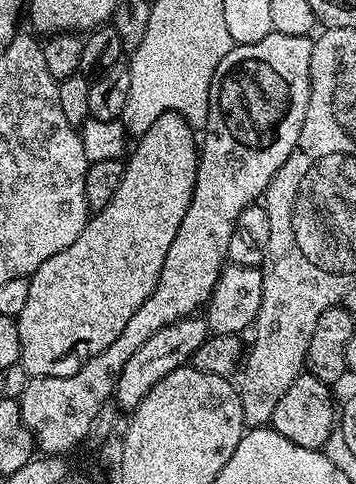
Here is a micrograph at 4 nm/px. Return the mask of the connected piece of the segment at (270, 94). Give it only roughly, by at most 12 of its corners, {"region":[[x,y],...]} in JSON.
{"region":[[310,37],[232,45],[154,292],[73,376],[17,400],[70,455],[153,332],[206,307],[233,224],[289,160]]}

